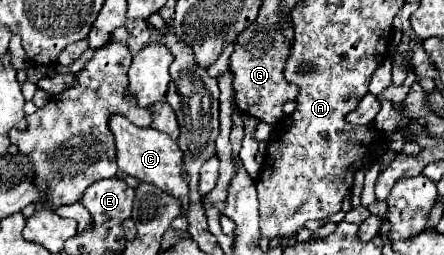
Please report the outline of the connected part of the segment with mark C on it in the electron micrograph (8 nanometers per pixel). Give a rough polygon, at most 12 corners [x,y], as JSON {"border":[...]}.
{"border":[[109,117],[119,169],[179,197],[183,153],[167,133]]}

